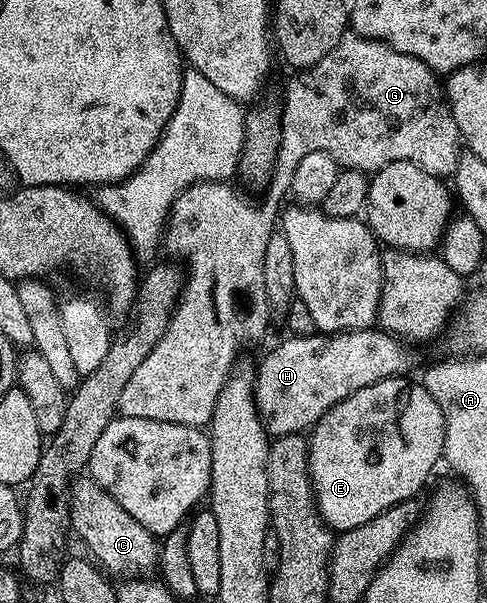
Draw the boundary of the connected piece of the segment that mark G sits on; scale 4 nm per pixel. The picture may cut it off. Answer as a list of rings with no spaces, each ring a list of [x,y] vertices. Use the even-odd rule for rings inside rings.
[[[347,31],[317,65],[302,68],[294,75],[297,76],[288,83],[281,105],[281,144],[263,199],[254,203],[246,190],[234,187],[234,182],[220,181],[195,183],[181,192],[171,206],[165,228],[165,251],[167,247],[169,254],[176,255],[171,256],[176,260],[187,259],[183,291],[171,313],[167,331],[157,345],[153,345],[149,357],[133,369],[133,377],[129,377],[125,389],[121,389],[120,416],[180,423],[200,429],[210,424],[213,405],[217,405],[217,397],[240,358],[239,346],[261,338],[267,331],[267,322],[272,322],[271,307],[265,297],[265,245],[269,245],[273,233],[271,226],[278,222],[279,205],[291,192],[294,170],[306,154],[329,152],[340,168],[353,168],[368,175],[401,160],[409,160],[442,179],[455,173],[461,154],[461,136],[436,72],[419,58],[401,54],[387,43]]]

